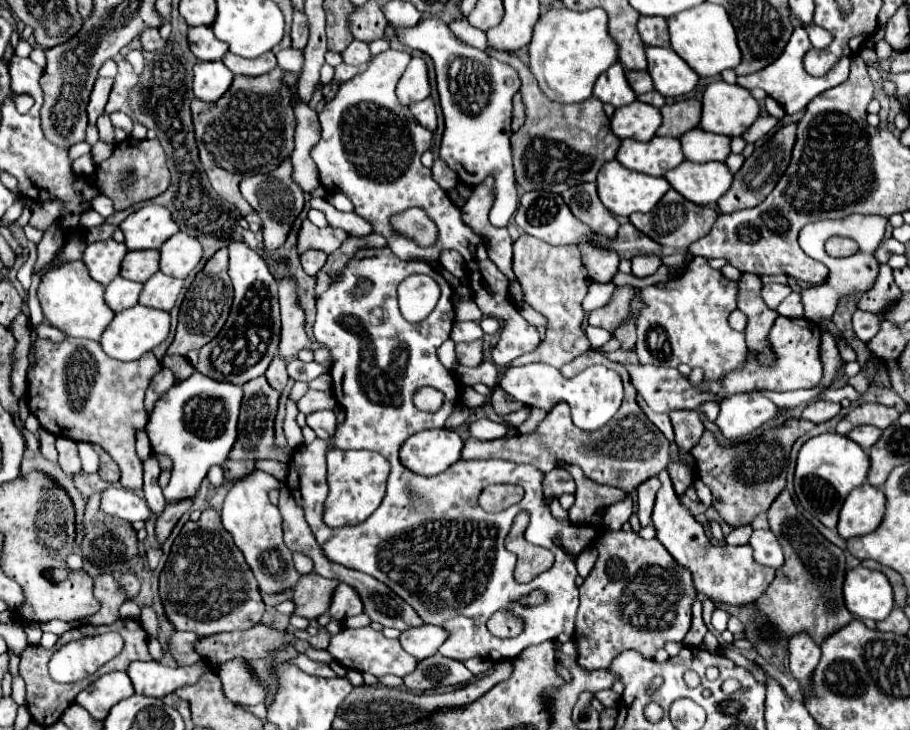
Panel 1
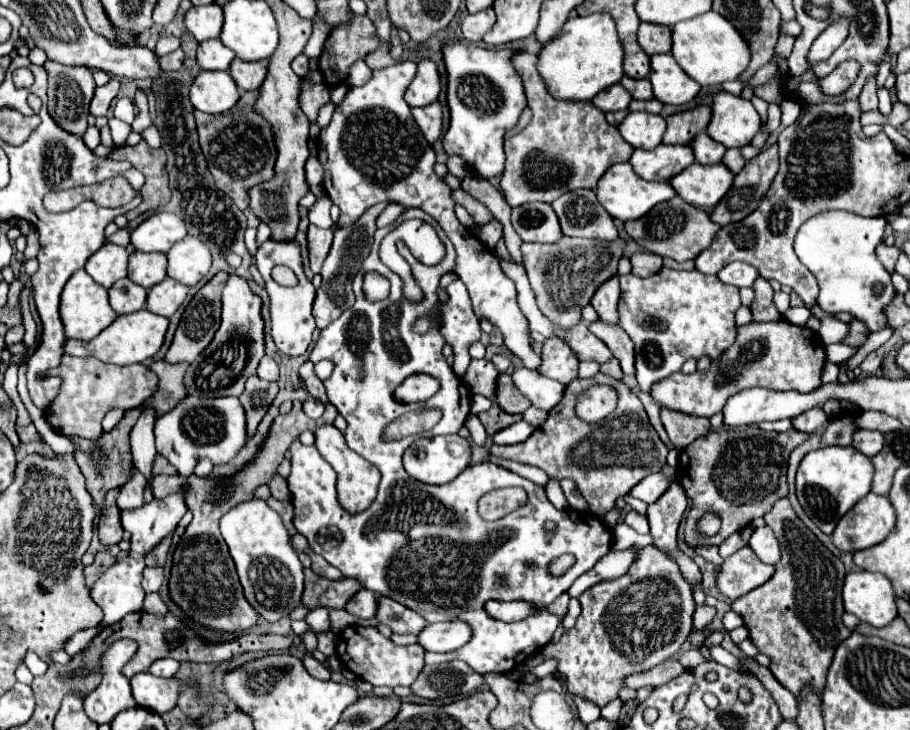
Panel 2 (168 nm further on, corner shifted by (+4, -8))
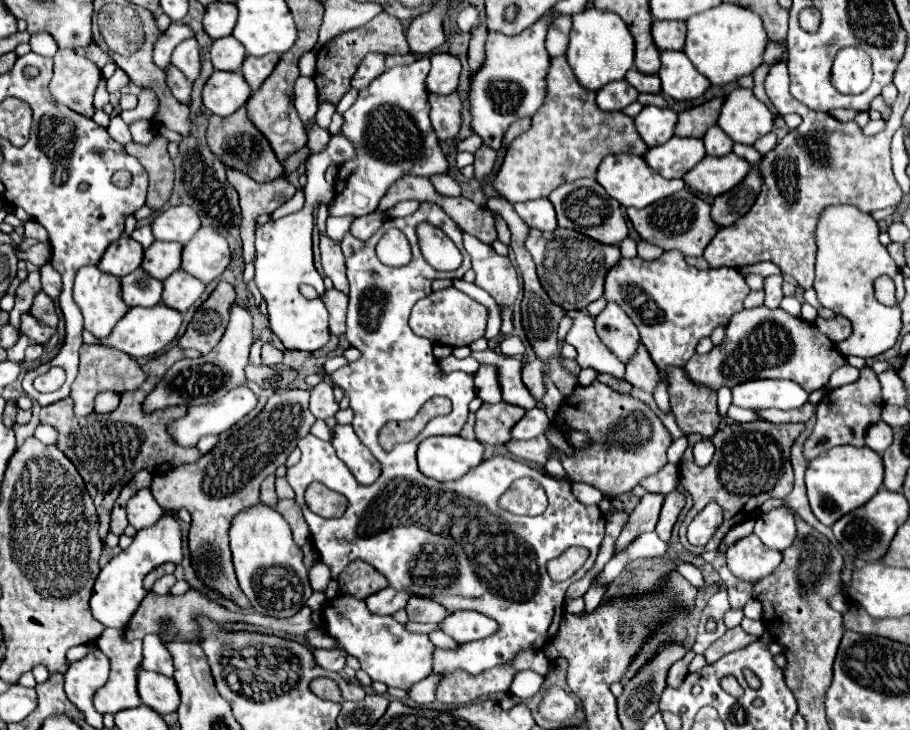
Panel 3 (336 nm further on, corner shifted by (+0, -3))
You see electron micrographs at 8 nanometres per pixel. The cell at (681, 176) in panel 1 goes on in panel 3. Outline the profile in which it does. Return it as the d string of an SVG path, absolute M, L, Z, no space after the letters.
M726 154L720 158L706 156L690 172L686 172L682 180L700 194L720 196L742 182L748 170L750 164L736 154Z

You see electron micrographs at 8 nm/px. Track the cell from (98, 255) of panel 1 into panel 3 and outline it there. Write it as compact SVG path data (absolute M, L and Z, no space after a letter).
M130 236L118 238L114 244L106 248L102 260L98 262L98 268L106 274L114 274L116 278L122 278L140 266L142 252L144 248Z

